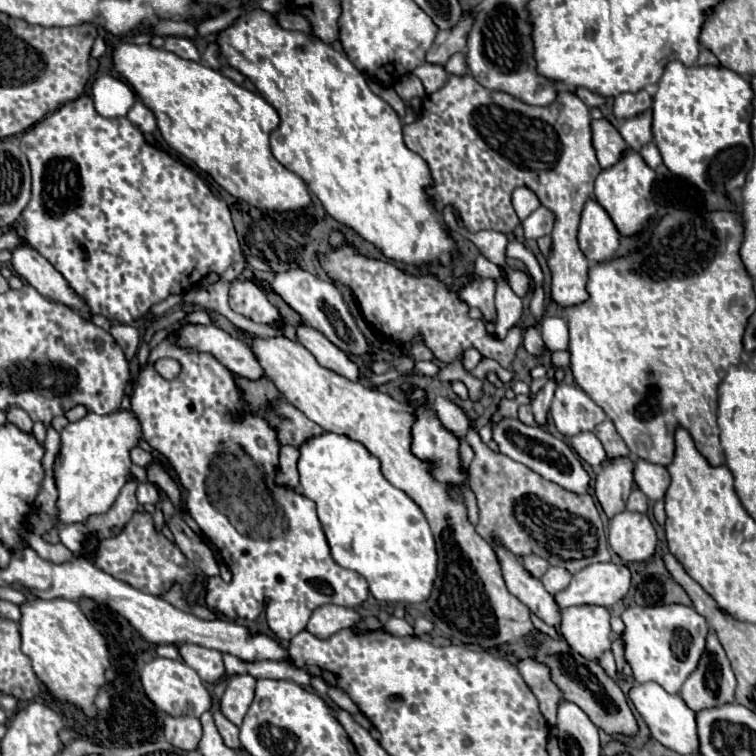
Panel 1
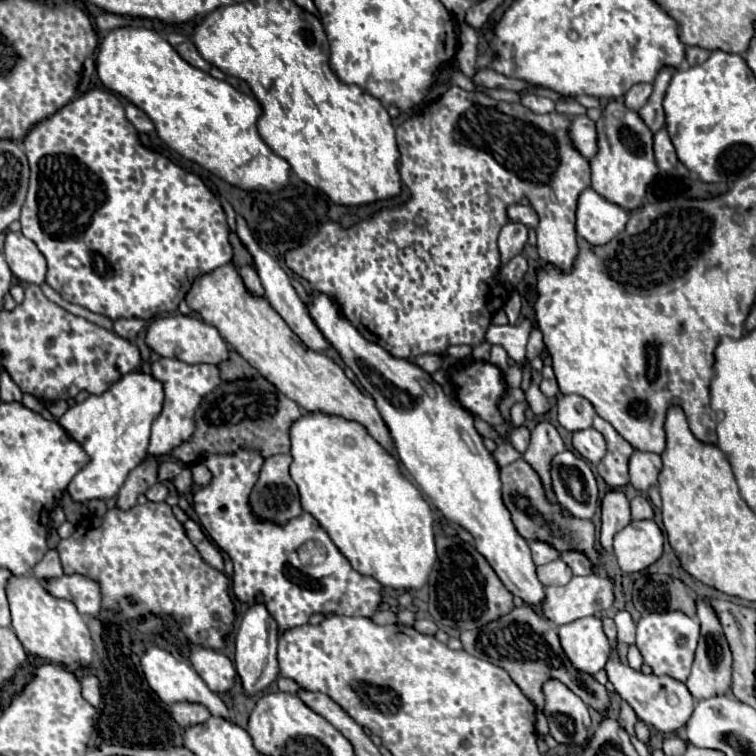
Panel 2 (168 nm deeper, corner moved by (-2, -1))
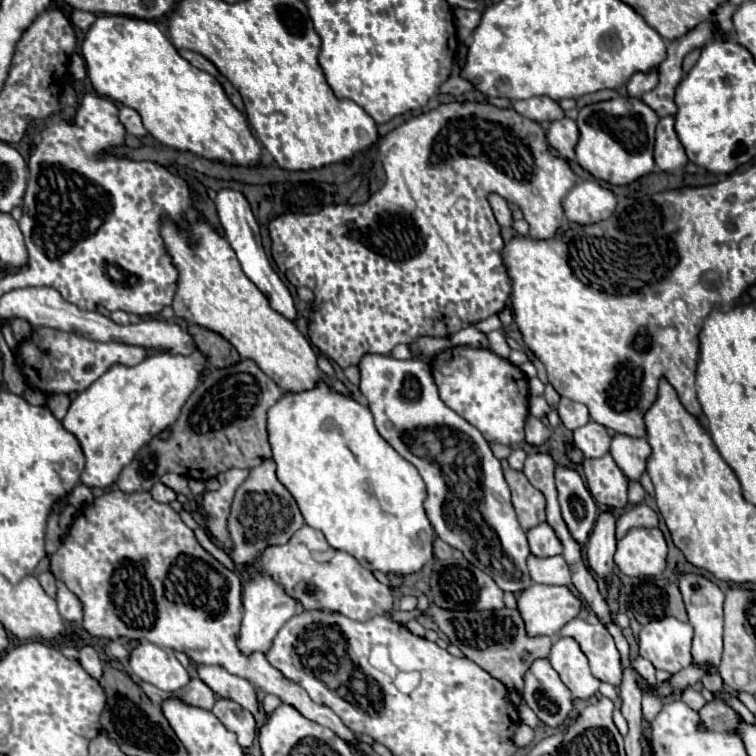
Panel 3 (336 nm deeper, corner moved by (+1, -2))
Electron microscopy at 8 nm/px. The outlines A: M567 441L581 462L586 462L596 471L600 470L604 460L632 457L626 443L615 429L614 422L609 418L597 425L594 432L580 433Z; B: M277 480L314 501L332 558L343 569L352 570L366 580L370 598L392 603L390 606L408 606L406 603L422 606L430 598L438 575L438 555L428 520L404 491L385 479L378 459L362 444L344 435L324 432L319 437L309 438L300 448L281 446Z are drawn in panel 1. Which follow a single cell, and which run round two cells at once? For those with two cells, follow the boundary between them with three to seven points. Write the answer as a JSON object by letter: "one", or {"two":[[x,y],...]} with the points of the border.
{"A":{"two":[[592,432],[601,443],[608,458]]},"B":{"two":[[299,448],[297,470],[301,492]]}}

